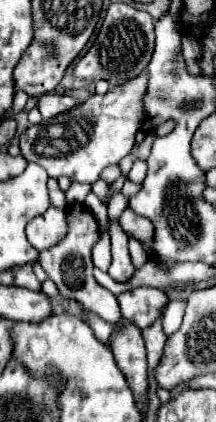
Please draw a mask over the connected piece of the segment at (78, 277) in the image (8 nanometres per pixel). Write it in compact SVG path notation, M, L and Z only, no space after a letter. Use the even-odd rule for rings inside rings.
M73 204L69 212L69 232L67 236L59 242L59 246L53 246L49 250L43 250L39 254L39 264L47 272L47 276L57 284L57 290L61 296L77 300L85 310L105 318L105 322L117 322L121 318L119 306L115 296L105 290L103 286L97 284L93 278L93 262L91 262L91 248L99 240L97 232L97 222L89 210L85 210L83 204Z

